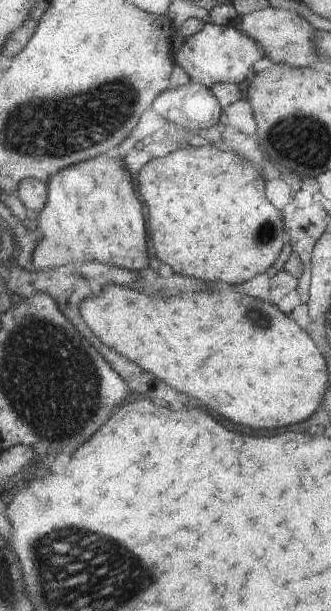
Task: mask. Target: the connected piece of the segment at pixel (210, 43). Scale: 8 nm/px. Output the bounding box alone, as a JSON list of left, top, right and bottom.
[175,23,265,88]

